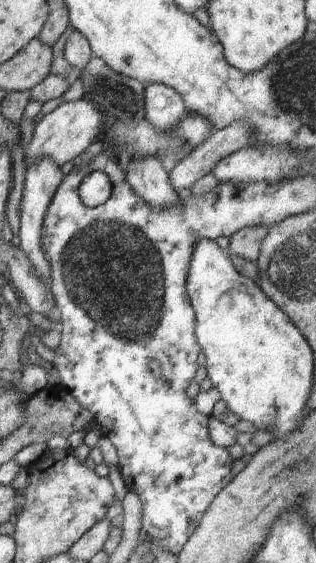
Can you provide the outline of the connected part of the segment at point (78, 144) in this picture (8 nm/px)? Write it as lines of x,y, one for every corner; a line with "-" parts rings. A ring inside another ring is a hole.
86,97
62,105
58,104
52,112
43,116
42,121
34,129
32,141
25,152
26,166
48,155
61,168
64,162
70,162
101,136
105,126
104,117
105,114
102,114
99,108

